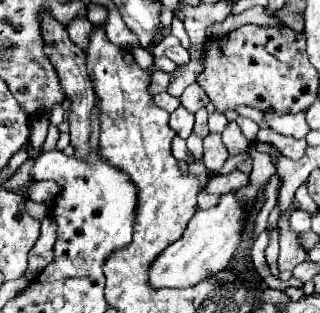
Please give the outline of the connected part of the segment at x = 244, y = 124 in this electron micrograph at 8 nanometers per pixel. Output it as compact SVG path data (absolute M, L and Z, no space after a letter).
M238 117L236 123L238 123L240 131L244 133L244 137L248 137L248 139L252 139L258 133L258 125L252 119L248 119L248 117Z

